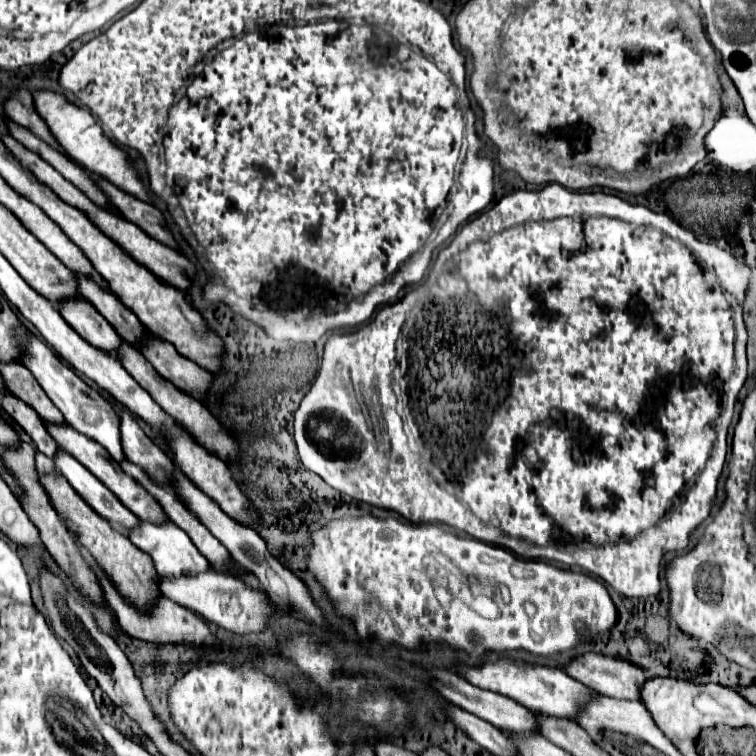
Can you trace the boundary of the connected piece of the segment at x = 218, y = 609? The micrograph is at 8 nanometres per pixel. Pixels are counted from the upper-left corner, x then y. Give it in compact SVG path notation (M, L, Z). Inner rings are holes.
M215 570L201 572L197 576L161 576L159 574L159 592L175 600L177 604L201 614L207 622L223 626L235 634L261 632L269 624L269 600L261 590L251 590L245 582L219 574Z

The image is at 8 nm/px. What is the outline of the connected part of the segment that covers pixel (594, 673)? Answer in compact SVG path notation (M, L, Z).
M585 654L563 670L603 696L633 702L641 702L641 688L647 680L639 666L603 654Z

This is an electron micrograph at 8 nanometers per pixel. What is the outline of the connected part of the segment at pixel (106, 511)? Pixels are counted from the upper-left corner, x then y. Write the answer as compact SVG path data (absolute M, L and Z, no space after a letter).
M61 448L55 454L55 468L67 478L67 482L79 492L79 496L105 520L117 522L121 528L133 528L137 524L137 516L133 512L129 512L119 500L117 496L111 494L111 490L107 486L103 486L103 482L99 482L95 476L91 476L91 472L87 472L83 468L83 464L79 464L71 454L63 452Z

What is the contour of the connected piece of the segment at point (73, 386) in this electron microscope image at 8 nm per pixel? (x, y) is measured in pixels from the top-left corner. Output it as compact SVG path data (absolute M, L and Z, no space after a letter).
M17 322L15 324L15 338L17 338L17 350L19 350L19 360L23 366L31 370L35 380L41 384L45 394L51 398L51 402L61 410L63 418L67 420L69 426L73 426L77 432L97 440L101 446L107 448L107 452L113 456L113 460L123 460L123 448L119 440L119 416L113 412L109 400L101 394L95 392L89 384L85 384L71 368L67 368L57 352L47 346L41 338L37 338L25 324Z

